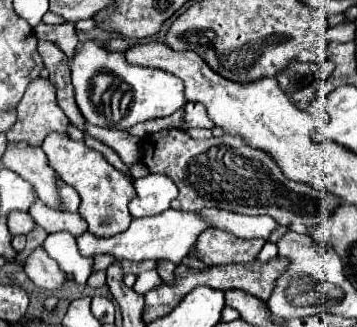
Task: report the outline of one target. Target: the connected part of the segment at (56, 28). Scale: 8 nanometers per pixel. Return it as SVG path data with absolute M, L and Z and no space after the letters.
M39 23L35 27L35 37L57 43L65 51L65 55L73 55L75 53L75 47L79 43L77 29L75 29L73 23L61 23L61 25L45 25L45 23Z

